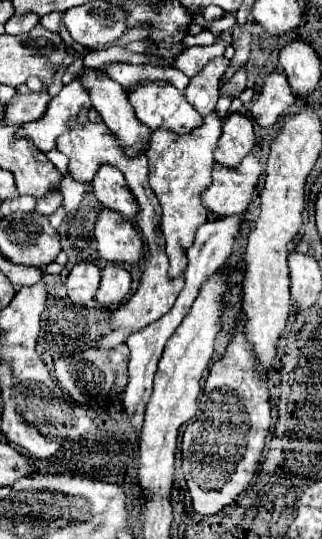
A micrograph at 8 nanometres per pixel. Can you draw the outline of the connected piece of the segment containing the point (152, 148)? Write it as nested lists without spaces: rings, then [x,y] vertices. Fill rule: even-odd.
[[[207,114],[203,118],[201,130],[191,130],[191,134],[175,134],[171,130],[155,130],[149,142],[149,184],[157,194],[163,208],[161,230],[167,242],[169,256],[169,276],[175,278],[187,268],[185,250],[193,244],[193,236],[197,226],[207,222],[207,210],[201,204],[201,192],[211,184],[211,168],[213,168],[213,150],[221,136],[225,118],[215,114]]]

